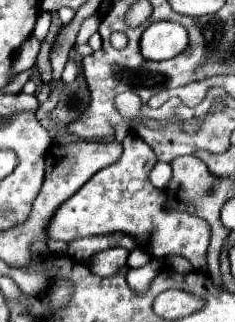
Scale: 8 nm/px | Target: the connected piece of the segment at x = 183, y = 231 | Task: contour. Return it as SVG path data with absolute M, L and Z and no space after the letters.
M126 135L122 141L122 157L98 171L72 199L68 199L48 225L50 239L70 243L74 239L126 233L138 239L138 245L152 257L166 259L168 255L180 255L192 263L194 269L206 269L206 251L210 243L210 227L204 219L184 211L166 209L166 195L150 183L150 171L156 165L156 155L138 135Z

